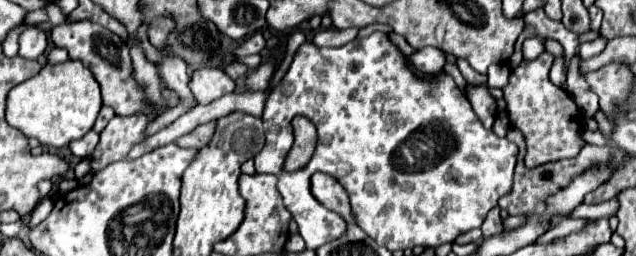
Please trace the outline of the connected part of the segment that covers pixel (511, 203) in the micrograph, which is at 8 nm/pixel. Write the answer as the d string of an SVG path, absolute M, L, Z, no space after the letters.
M514 127L508 129L508 135L506 135L514 145L518 145L518 163L516 163L516 169L514 169L514 183L512 183L512 191L508 195L504 195L498 205L500 209L508 211L510 215L526 215L526 213L532 213L532 211L542 211L546 205L544 205L544 199L548 195L552 195L552 191L556 193L560 187L566 187L570 183L572 177L580 175L582 171L586 171L592 163L598 163L598 161L610 161L612 157L612 149L610 147L596 147L596 145L584 145L582 151L574 157L574 159L564 159L564 161L554 161L554 163L546 163L542 167L534 167L534 169L526 169L524 167L524 153L526 153L526 143L524 143L524 137L522 133L518 133Z

